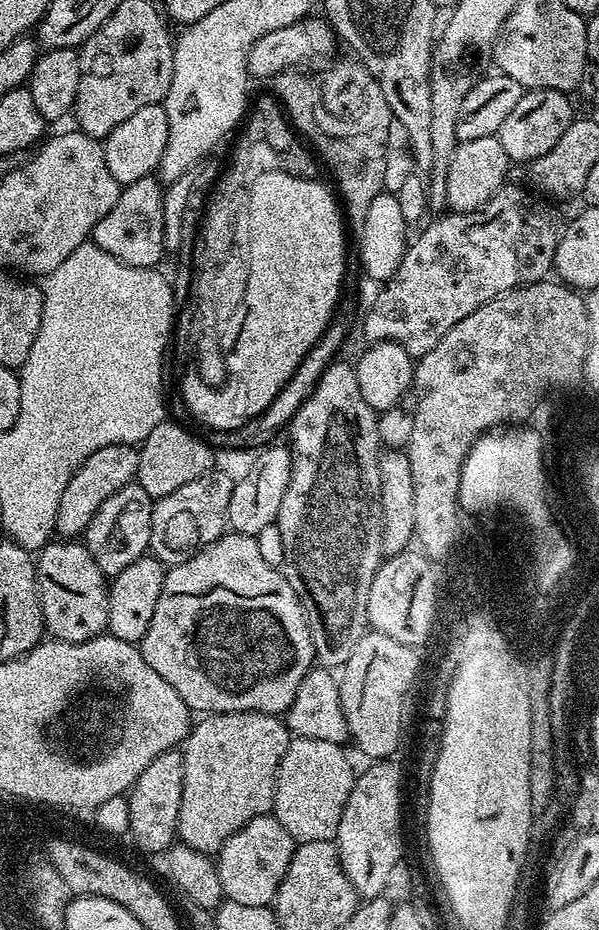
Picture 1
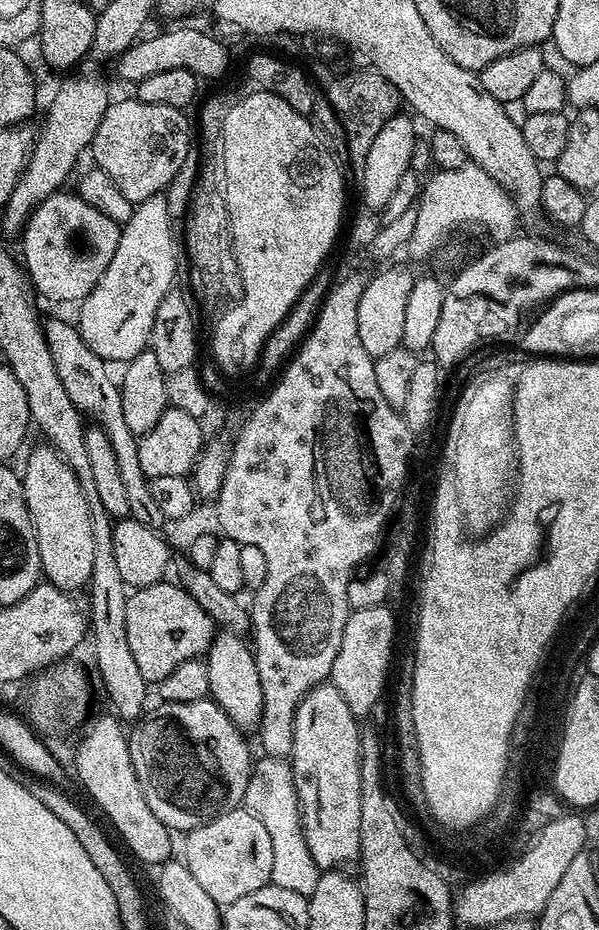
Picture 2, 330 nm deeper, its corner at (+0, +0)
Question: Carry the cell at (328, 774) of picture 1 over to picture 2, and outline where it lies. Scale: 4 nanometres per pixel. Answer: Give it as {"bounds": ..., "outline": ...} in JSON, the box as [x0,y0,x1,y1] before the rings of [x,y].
{"bounds":[243,758,321,898],"outline":[[[260,758],[255,761],[252,777],[246,786],[243,807],[266,826],[270,846],[274,846],[271,883],[294,890],[305,898],[312,896],[321,878],[321,871],[306,846],[304,827],[300,821],[300,803],[292,781],[292,765],[284,758]]]}

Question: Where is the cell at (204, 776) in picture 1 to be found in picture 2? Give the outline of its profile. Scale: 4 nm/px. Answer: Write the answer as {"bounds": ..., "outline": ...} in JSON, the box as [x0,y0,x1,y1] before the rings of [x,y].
{"bounds":[206,634,262,729],"outline":[[[220,634],[206,653],[211,699],[240,727],[255,729],[262,718],[262,682],[258,682],[256,653],[240,634]]]}

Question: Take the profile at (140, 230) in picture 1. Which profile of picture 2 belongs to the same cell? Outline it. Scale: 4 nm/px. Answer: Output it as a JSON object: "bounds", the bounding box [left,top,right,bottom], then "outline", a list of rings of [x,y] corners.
{"bounds":[22,190,121,301],"outline":[[[68,190],[55,192],[40,203],[22,229],[22,264],[35,291],[48,300],[83,301],[102,278],[114,250],[118,250],[121,225],[106,218],[103,210],[90,206]]]}

